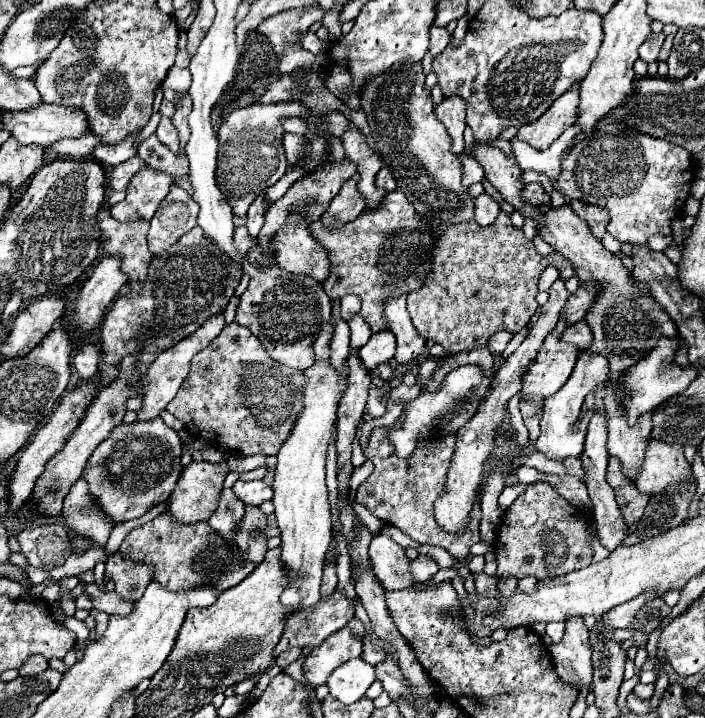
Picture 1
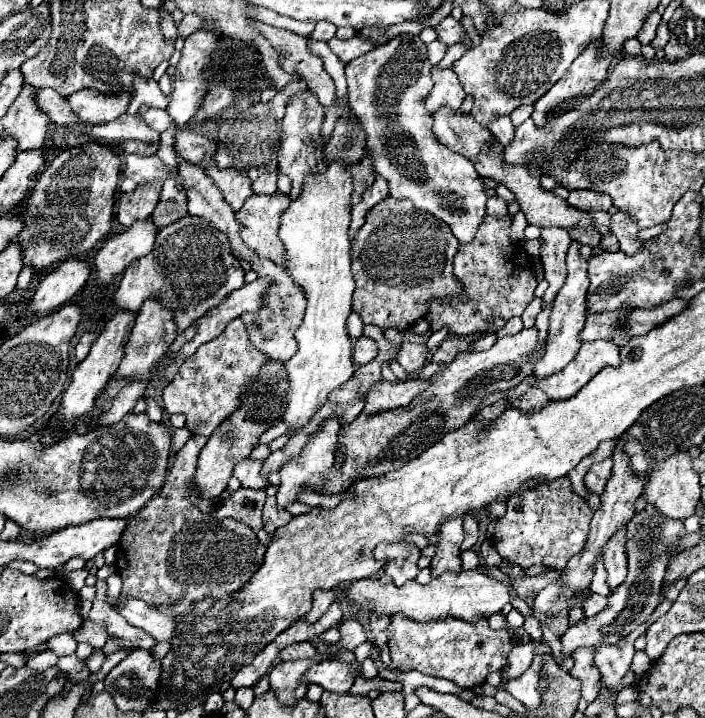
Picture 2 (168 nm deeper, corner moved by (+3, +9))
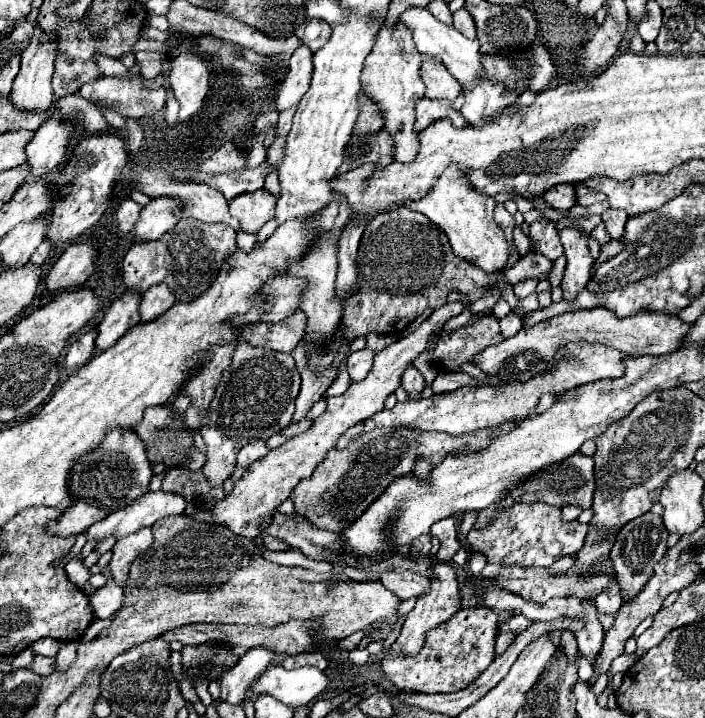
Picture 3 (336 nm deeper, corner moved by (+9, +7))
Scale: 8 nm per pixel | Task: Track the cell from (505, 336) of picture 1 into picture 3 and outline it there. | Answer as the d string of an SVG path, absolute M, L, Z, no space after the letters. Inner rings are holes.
M509 313L509 315L501 317L501 319L499 319L499 325L501 325L501 333L503 333L503 337L513 337L513 335L519 333L521 327L523 327L521 317L519 317L517 313Z

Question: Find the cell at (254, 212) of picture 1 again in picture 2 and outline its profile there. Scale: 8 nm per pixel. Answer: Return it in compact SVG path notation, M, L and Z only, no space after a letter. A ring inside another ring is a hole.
M275 171L275 173L263 173L263 175L253 183L253 193L255 193L255 195L273 195L273 193L277 191L275 181L277 181L277 171Z

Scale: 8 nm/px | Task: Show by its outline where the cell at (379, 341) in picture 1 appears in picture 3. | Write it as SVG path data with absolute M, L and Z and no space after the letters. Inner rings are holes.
M371 349L355 351L355 353L349 355L349 359L347 359L347 371L349 371L351 383L353 383L353 381L361 381L361 379L371 371L373 357L375 357L375 353L373 353Z

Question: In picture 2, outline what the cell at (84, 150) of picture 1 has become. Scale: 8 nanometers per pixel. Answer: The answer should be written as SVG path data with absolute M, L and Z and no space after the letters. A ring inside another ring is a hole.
M137 77L137 79L135 79L135 93L133 93L133 97L131 97L127 115L135 115L141 105L165 109L167 103L169 103L169 99L167 99L167 95L163 95L163 91L159 89L157 81Z

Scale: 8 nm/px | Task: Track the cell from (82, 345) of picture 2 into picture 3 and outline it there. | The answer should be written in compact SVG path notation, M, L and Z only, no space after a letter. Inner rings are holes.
M91 329L83 335L79 335L67 349L67 355L65 355L65 367L67 369L75 369L79 365L85 365L91 357L93 357L93 351L95 351L95 337L97 337L97 331Z

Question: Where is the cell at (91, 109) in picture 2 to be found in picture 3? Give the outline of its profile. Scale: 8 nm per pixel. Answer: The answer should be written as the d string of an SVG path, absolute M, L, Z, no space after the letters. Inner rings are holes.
M137 63L129 69L129 75L125 79L99 77L85 83L81 93L81 97L87 101L103 101L123 117L133 119L151 117L165 107L165 89L147 89L143 85L143 75Z

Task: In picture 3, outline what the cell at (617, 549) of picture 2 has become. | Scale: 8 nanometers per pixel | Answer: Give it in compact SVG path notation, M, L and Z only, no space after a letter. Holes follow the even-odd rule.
M613 583L607 591L603 591L601 595L595 597L595 605L601 613L605 615L615 615L619 611L619 607L623 605L623 599L621 599L621 593L617 589L617 585Z

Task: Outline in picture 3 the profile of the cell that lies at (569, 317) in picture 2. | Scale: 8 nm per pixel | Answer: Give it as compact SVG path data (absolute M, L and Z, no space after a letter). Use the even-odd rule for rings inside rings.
M577 225L561 227L559 229L561 243L565 247L565 257L567 257L567 269L561 281L563 297L565 301L573 301L589 283L591 277L591 267L593 267L593 257L589 253L589 235L581 231Z

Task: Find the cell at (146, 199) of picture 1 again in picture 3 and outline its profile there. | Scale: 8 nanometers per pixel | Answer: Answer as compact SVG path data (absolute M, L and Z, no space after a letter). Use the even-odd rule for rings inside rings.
M125 199L121 203L121 207L117 209L117 225L123 233L129 233L135 227L135 223L139 219L139 211L141 211L141 205L137 205L131 199Z

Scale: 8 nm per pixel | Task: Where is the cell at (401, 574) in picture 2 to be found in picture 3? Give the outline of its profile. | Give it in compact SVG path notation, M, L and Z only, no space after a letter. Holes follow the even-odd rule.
M387 571L381 575L381 583L389 591L393 591L401 601L411 599L411 597L417 599L423 593L427 593L427 589L429 589L429 579L423 575L415 575L411 571L403 571L403 573Z

